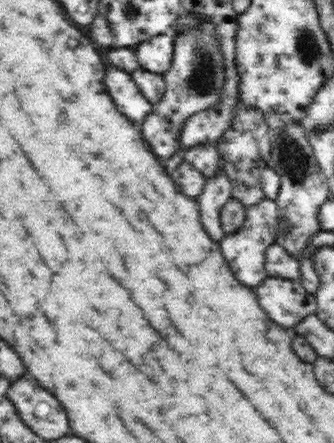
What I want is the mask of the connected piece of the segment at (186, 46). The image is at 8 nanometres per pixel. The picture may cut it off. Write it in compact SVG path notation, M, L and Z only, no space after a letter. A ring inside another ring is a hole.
M207 22L205 29L189 35L176 36L174 56L171 67L162 72L165 89L162 99L153 104L153 112L141 123L145 139L149 141L151 149L159 159L169 159L175 153L182 151L181 141L184 120L191 115L210 109L211 105L221 101L219 89L223 85L223 66L221 54L217 50L213 27Z

